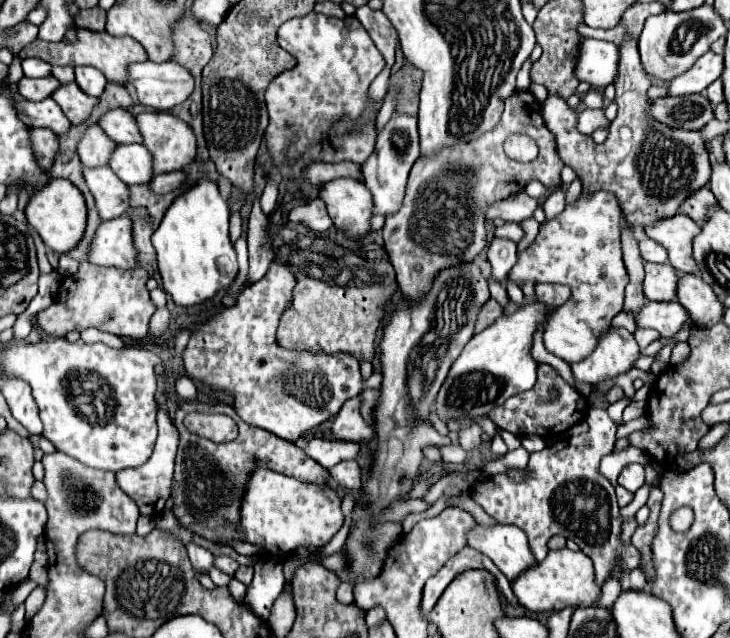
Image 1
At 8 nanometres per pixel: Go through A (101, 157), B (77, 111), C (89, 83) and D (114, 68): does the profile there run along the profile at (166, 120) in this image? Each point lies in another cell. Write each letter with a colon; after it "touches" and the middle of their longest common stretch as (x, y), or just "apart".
A: apart
B: apart
C: apart
D: apart

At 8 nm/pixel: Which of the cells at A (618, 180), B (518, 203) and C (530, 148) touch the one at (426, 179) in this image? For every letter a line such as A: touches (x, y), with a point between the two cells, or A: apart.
A: touches (551, 133)
B: touches (497, 200)
C: touches (517, 160)

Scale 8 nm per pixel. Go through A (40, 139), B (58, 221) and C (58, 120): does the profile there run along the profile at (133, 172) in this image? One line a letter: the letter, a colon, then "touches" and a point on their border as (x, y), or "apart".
A: apart
B: apart
C: apart

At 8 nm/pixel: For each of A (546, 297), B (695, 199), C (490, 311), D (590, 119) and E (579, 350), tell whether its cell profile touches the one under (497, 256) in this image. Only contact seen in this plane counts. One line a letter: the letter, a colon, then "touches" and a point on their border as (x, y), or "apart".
A: apart
B: apart
C: apart
D: apart
E: touches (513, 265)

